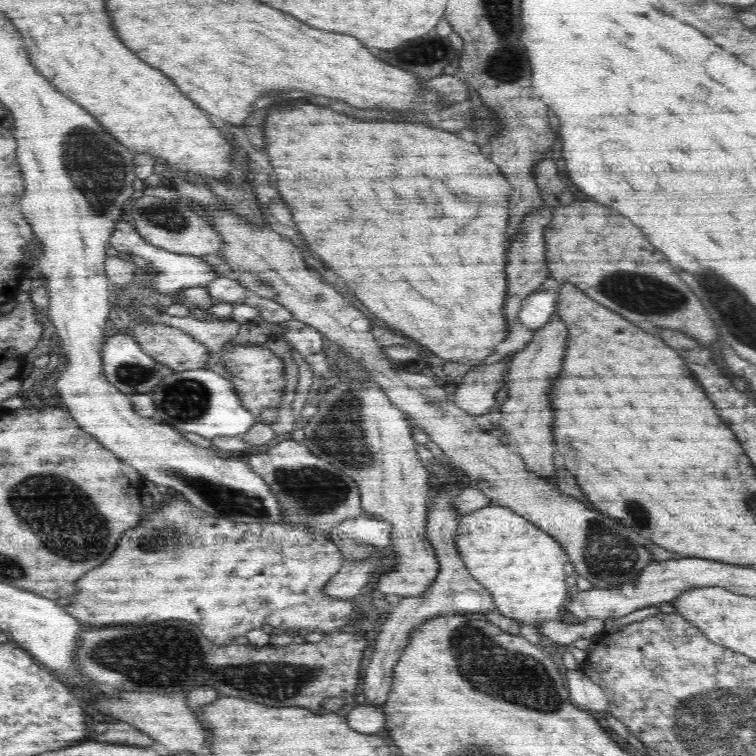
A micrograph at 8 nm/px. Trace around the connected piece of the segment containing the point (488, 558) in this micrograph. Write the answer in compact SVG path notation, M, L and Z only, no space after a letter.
M490 504L462 515L456 545L472 578L486 587L500 614L520 624L519 635L537 644L537 624L558 621L568 594L568 554L558 541L514 511Z

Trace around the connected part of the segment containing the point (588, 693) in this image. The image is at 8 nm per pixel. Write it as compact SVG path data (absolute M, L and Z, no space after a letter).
M568 670L565 675L572 703L582 710L593 712L598 717L605 716L609 706L606 692L581 670Z

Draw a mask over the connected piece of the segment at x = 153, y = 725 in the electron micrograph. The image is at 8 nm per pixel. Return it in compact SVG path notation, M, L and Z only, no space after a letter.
M122 692L118 698L96 694L87 703L99 712L132 724L138 730L150 735L157 743L165 746L167 754L176 752L198 753L206 744L206 731L200 721L187 705L187 700L181 694L158 696L152 692Z

